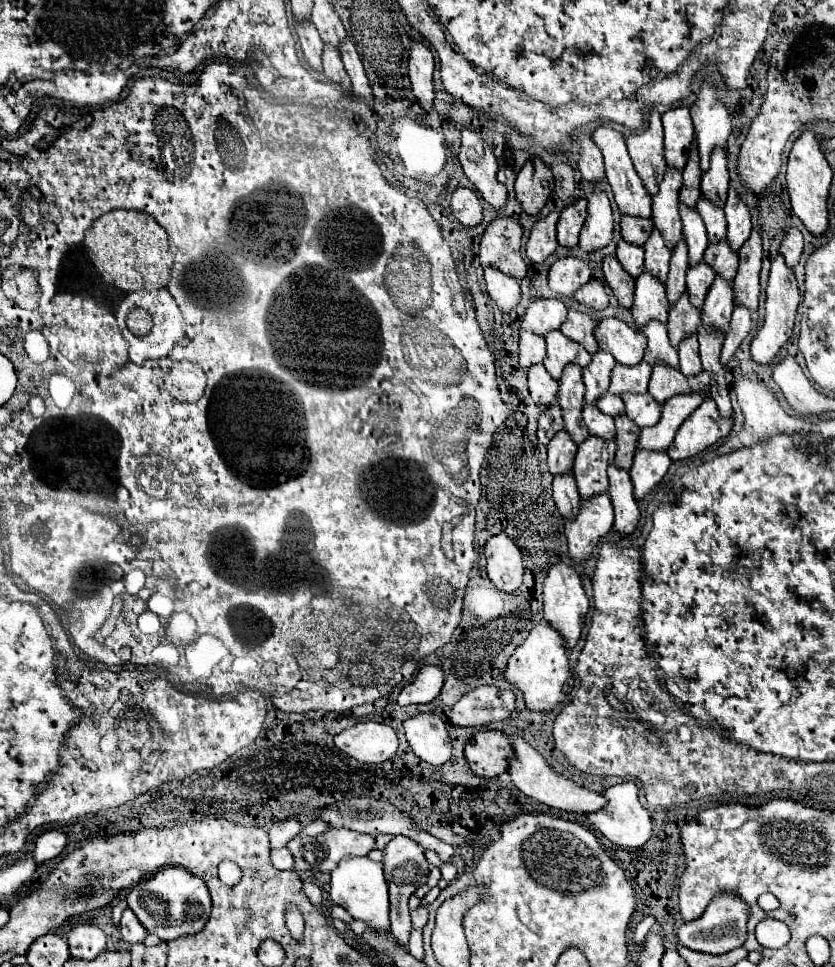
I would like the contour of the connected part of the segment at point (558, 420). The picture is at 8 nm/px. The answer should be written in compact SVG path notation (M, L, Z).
M550 405L546 409L542 409L540 417L538 417L538 441L542 445L548 445L548 441L552 439L552 435L556 431L560 431L564 427L564 421L562 421L562 409L560 405Z

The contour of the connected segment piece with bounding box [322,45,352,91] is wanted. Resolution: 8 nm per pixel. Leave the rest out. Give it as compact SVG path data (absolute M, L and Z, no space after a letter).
M324 45L324 51L322 51L322 67L324 67L324 73L330 81L334 83L340 83L346 91L352 91L350 87L350 77L342 65L342 59L340 59L340 51L334 51L334 47L326 47Z

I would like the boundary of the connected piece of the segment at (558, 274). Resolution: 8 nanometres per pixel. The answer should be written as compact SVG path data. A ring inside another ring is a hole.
M560 257L554 261L548 273L548 285L554 293L572 297L578 287L582 287L592 277L592 271L584 259Z

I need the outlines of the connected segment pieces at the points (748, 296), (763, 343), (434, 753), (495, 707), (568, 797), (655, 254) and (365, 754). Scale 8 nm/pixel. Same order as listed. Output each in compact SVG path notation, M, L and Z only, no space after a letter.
M752 229L750 239L738 251L740 265L734 277L734 301L750 309L758 307L760 269L762 269L762 239L758 229Z
M778 255L772 261L770 281L768 281L768 289L766 289L766 319L764 319L762 329L758 331L758 335L754 337L754 341L750 345L750 353L752 353L754 361L770 363L776 357L776 353L780 351L780 347L792 337L792 327L794 327L798 303L800 303L800 291L798 291L794 271L790 267L786 267L782 255Z
M418 713L404 721L406 739L412 751L430 765L442 765L450 759L448 725L432 713Z
M482 685L466 695L452 707L450 721L460 727L484 727L492 721L506 719L514 709L516 695L510 689Z
M512 735L510 737L512 743L512 757L508 759L508 775L512 779L512 783L528 797L554 807L554 809L562 809L568 813L576 813L576 815L588 815L592 811L600 811L602 807L606 807L606 797L602 793L596 791L588 791L584 787L578 787L572 779L556 773L556 769L520 735Z
M652 231L648 241L644 243L644 251L646 251L646 271L650 271L654 277L658 277L660 281L666 281L668 275L668 263L670 263L670 255L672 251L666 247L660 231Z
M360 721L338 733L334 743L358 763L374 765L396 755L398 735L386 723Z

